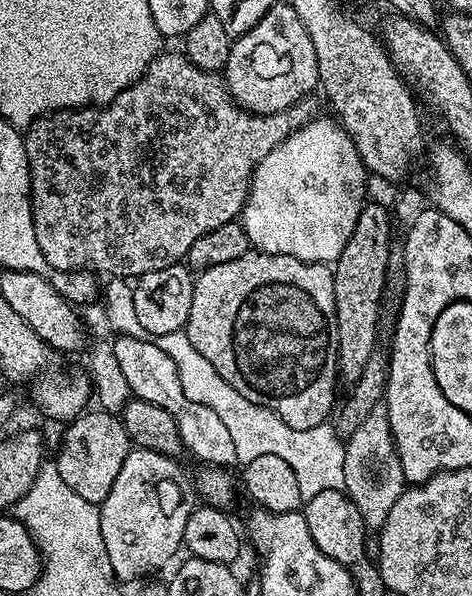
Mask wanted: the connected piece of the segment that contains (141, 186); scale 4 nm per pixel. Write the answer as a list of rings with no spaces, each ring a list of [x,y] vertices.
[[[174,51],[167,53],[160,53],[148,65],[148,69],[143,73],[136,82],[128,89],[124,89],[119,95],[110,103],[95,105],[92,107],[79,107],[73,111],[51,111],[49,115],[41,115],[39,119],[35,119],[29,127],[25,128],[24,138],[26,141],[26,156],[28,157],[28,169],[30,170],[30,208],[32,209],[32,217],[34,218],[34,228],[36,229],[36,245],[40,245],[40,253],[44,253],[46,258],[47,268],[62,271],[61,273],[77,273],[76,271],[103,271],[106,277],[137,277],[144,273],[156,273],[156,269],[168,269],[172,265],[182,263],[183,260],[189,256],[192,245],[200,237],[204,237],[204,233],[212,233],[212,229],[220,229],[220,225],[228,225],[235,222],[241,216],[242,208],[246,203],[246,198],[249,196],[250,181],[253,177],[254,167],[260,161],[271,153],[272,149],[276,149],[282,141],[284,141],[293,131],[298,127],[302,127],[309,122],[312,118],[310,112],[309,102],[303,101],[294,104],[293,107],[288,108],[286,111],[277,111],[271,115],[253,115],[251,111],[246,111],[244,108],[239,107],[237,101],[230,95],[230,90],[226,88],[225,78],[221,74],[205,71],[196,65],[192,65],[192,61],[186,56],[185,53],[178,55]]]

